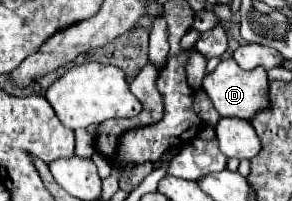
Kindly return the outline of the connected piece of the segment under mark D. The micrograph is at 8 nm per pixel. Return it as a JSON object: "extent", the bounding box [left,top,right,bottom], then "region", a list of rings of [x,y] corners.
{"extent":[202,58,268,120],"region":[[[232,58],[220,60],[214,72],[208,72],[202,80],[202,88],[212,100],[214,108],[218,110],[220,116],[236,116],[236,118],[246,118],[252,120],[254,112],[262,110],[268,106],[268,80],[266,80],[266,70],[242,70],[236,66]]]}

